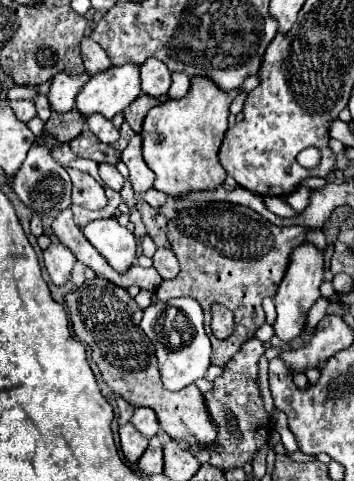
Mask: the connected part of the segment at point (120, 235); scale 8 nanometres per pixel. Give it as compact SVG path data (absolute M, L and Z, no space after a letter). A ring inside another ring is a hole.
M114 218L94 220L84 226L82 232L116 272L124 274L136 264L138 256L134 234L128 228L122 228Z

